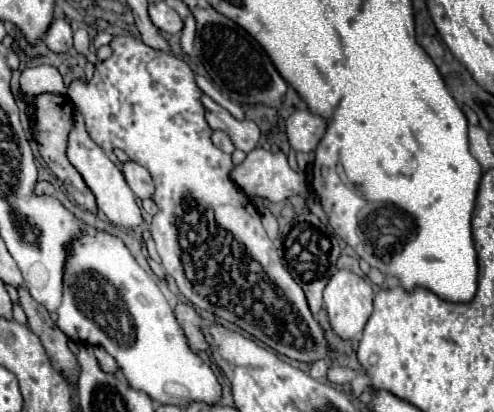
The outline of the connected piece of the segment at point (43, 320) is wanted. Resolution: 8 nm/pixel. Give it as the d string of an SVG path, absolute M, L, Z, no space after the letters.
M18 286L18 300L26 312L30 330L40 338L54 368L62 370L70 382L76 382L78 362L76 362L76 356L68 348L68 336L60 332L60 328L52 322L52 318L48 318L48 310L36 300L32 300L32 296L28 294L24 286Z

